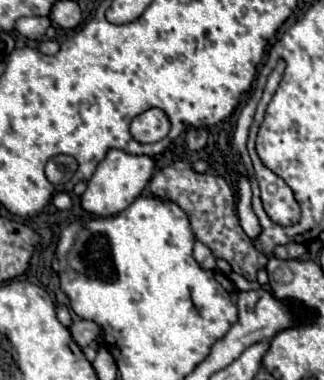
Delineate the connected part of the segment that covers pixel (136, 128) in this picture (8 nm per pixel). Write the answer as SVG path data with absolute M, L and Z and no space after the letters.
M150 108L144 114L136 116L130 126L132 138L142 144L152 144L162 140L168 134L168 130L170 130L170 122L166 114L158 108Z

